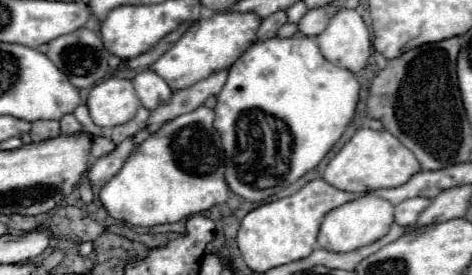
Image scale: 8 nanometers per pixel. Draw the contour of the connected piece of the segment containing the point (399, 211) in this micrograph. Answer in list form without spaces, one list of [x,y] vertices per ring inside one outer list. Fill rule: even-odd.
[[[409,198],[395,206],[395,222],[399,226],[411,226],[417,216],[429,206],[429,198]]]

